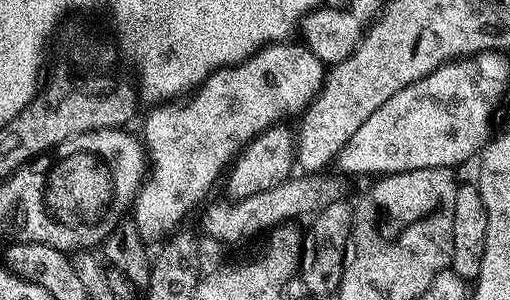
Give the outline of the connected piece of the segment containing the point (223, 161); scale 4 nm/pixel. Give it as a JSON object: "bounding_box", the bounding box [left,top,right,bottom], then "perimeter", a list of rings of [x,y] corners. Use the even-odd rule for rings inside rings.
{"bounding_box":[131,40,327,240],"perimeter":[[[293,40],[271,42],[269,45],[264,46],[262,50],[256,50],[250,58],[245,58],[241,62],[235,63],[233,66],[225,66],[222,70],[216,70],[210,78],[205,79],[205,81],[202,82],[200,86],[196,87],[188,96],[182,97],[180,100],[165,100],[152,107],[153,111],[145,118],[145,138],[143,134],[143,149],[147,155],[147,173],[141,183],[140,190],[137,191],[137,201],[131,206],[131,220],[141,229],[142,238],[152,240],[152,238],[161,238],[164,234],[169,233],[179,222],[183,221],[197,205],[200,207],[202,203],[210,197],[210,195],[208,196],[209,189],[216,184],[217,177],[219,177],[221,173],[221,177],[226,173],[227,167],[232,163],[233,159],[244,150],[246,144],[248,144],[256,134],[261,134],[265,130],[268,130],[270,126],[278,125],[278,123],[284,119],[281,117],[283,117],[285,113],[291,114],[299,109],[300,106],[302,109],[317,97],[317,94],[321,91],[321,83],[324,82],[327,73],[326,63],[320,62],[305,45],[298,44],[296,41],[294,42],[295,43],[293,43]]]}

